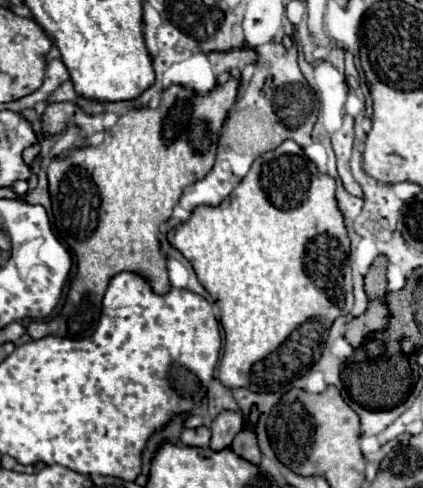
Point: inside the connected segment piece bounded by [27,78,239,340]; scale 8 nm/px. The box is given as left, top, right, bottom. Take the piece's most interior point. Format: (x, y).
(108, 201)

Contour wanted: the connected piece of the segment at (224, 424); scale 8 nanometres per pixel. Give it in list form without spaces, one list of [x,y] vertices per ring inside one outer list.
[[[221,412],[211,424],[211,450],[219,452],[231,446],[235,434],[241,432],[239,412]]]

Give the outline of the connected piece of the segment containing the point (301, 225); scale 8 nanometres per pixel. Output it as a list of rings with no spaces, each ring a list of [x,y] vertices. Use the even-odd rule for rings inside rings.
[[[291,140],[283,142],[277,150],[257,158],[249,170],[249,174],[239,182],[239,186],[223,200],[223,204],[209,208],[209,206],[199,206],[195,208],[193,216],[189,218],[189,222],[177,226],[169,236],[167,236],[169,244],[179,250],[193,266],[195,274],[199,276],[201,286],[209,292],[209,296],[213,298],[213,302],[219,308],[219,322],[223,326],[225,332],[225,346],[223,346],[223,358],[219,364],[219,380],[227,386],[227,388],[241,388],[247,386],[253,392],[279,392],[285,386],[289,386],[291,382],[295,382],[297,378],[301,378],[303,374],[309,372],[309,368],[317,362],[317,358],[323,352],[325,340],[327,340],[327,330],[331,328],[333,320],[339,316],[347,316],[353,308],[353,280],[351,280],[351,268],[347,264],[347,256],[349,256],[349,238],[345,234],[345,224],[343,224],[343,214],[337,208],[337,200],[335,200],[335,180],[327,174],[321,174],[315,170],[315,166],[301,158],[301,154],[291,154]],[[317,286],[327,286],[325,294],[321,288]]]

